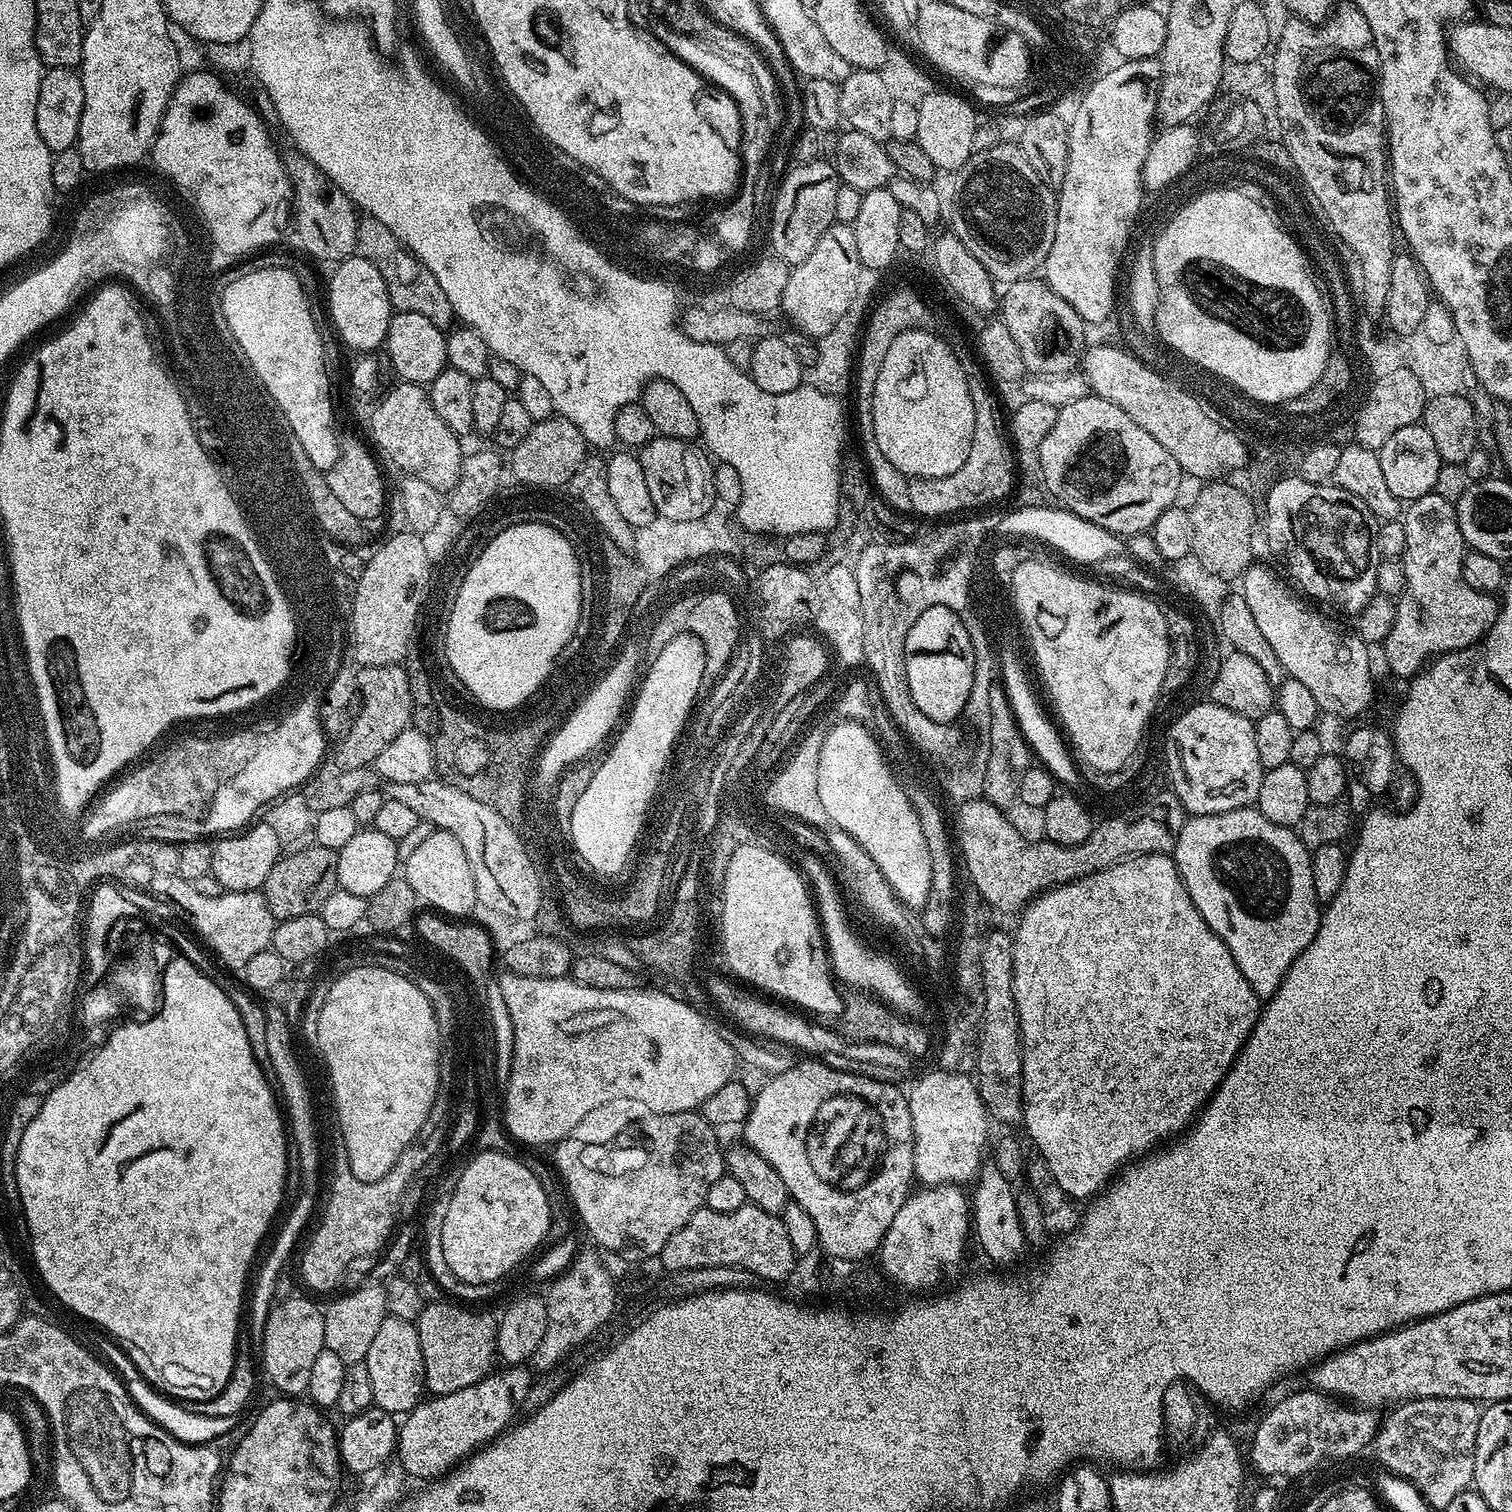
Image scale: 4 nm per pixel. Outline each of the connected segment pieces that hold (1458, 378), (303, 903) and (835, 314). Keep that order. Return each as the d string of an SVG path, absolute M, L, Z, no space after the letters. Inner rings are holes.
M1433 302L1430 310L1436 312L1436 316L1428 319L1428 324L1424 324L1424 328L1418 328L1422 335L1416 336L1416 344L1412 344L1411 355L1408 356L1404 367L1411 370L1414 378L1418 378L1418 382L1422 382L1424 391L1429 397L1442 394L1467 396L1477 413L1484 414L1487 408L1489 411L1490 401L1487 396L1482 394L1480 384L1468 361L1466 346L1462 346L1462 338L1458 338L1454 318L1449 314L1448 309L1439 302Z
M313 846L288 856L281 855L274 870L266 874L266 882L262 889L266 898L266 906L270 906L270 914L276 921L319 913L322 902L326 902L326 898L330 898L330 894L338 887L336 883L337 855L337 849L319 846Z
M832 223L826 230L826 234L822 234L822 238L818 238L818 246L814 246L810 258L806 258L806 262L795 265L788 273L788 281L786 282L786 290L782 290L782 302L779 311L788 315L788 320L800 332L805 332L805 337L819 338L826 334L836 322L841 318L842 314L850 307L850 302L857 295L857 291L862 284L860 279L862 273L862 265L858 258L858 245L854 243L854 230L850 224Z

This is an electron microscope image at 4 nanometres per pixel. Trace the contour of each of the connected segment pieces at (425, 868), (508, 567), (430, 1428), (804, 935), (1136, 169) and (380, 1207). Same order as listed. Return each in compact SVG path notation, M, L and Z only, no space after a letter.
M434 831L418 850L403 861L402 876L413 887L414 894L429 909L452 918L462 918L478 901L474 890L474 874L470 874L470 862L466 862L466 853L458 846L458 838L449 832Z
M526 527L515 528L499 536L499 539L492 543L478 564L470 566L469 573L466 574L465 581L462 582L461 589L458 590L456 600L451 601L452 609L448 614L448 629L445 632L445 654L448 665L453 668L454 674L462 680L466 686L471 686L482 700L487 700L488 705L497 705L499 711L506 711L515 708L517 701L521 697L528 696L528 692L540 683L541 677L548 670L552 657L559 652L559 648L568 639L568 634L572 631L572 625L576 622L577 603L580 601L580 566L575 551L570 545L566 545L564 540L548 528Z
M504 1366L483 1376L474 1386L454 1390L454 1394L432 1396L421 1402L403 1417L396 1437L395 1455L400 1456L399 1467L412 1468L413 1481L431 1482L448 1475L458 1464L464 1463L473 1452L491 1444L497 1436L509 1431L516 1411L532 1392L533 1373L524 1366Z
M763 843L734 850L725 874L722 911L725 913L725 939L728 948L723 952L722 960L728 963L729 970L733 972L729 973L737 981L761 993L771 994L805 1013L835 1018L843 1010L845 997L840 996L841 989L830 967L830 957L809 885L793 865L792 868L778 853L771 852Z
M1150 56L1141 60L1124 60L1104 71L1108 72L1093 79L1084 92L1087 100L1070 116L1066 170L1056 197L1054 242L1042 269L1043 279L1047 280L1054 294L1066 298L1085 325L1102 323L1116 304L1116 271L1120 268L1124 247L1130 244L1144 198L1141 176L1154 137L1156 92L1160 89L1160 62Z
M340 1154L332 1164L332 1185L328 1188L328 1201L323 1201L324 1213L319 1213L320 1225L316 1228L316 1233L312 1236L312 1241L308 1244L308 1249L304 1252L304 1257L300 1260L300 1276L304 1279L304 1284L308 1288L320 1294L327 1294L330 1286L337 1276L340 1276L342 1268L353 1267L355 1260L360 1260L363 1256L368 1256L371 1252L379 1253L388 1244L384 1238L388 1232L388 1226L392 1220L392 1207L395 1205L396 1197L400 1196L401 1175L398 1172L389 1170L380 1180L374 1182L362 1182L350 1170L347 1156Z

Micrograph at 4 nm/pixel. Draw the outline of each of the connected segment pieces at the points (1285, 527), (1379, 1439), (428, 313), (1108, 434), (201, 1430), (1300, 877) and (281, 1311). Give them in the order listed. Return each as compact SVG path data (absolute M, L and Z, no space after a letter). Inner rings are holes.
M1288 474L1277 479L1269 488L1272 489L1268 492L1268 501L1264 508L1262 504L1262 528L1268 531L1269 546L1288 567L1287 575L1291 583L1298 584L1302 588L1300 590L1313 601L1322 600L1348 611L1349 614L1360 612L1362 606L1366 606L1366 602L1370 602L1370 598L1377 595L1376 515L1368 509L1366 502L1362 502L1362 498L1354 498L1350 490L1342 490L1332 482L1315 484L1300 479L1299 475Z
M1420 1398L1393 1407L1388 1417L1383 1417L1377 1427L1374 1449L1380 1464L1391 1475L1401 1476L1420 1491L1429 1509L1442 1510L1453 1502L1458 1494L1473 1487L1474 1450L1478 1442L1478 1422L1481 1405L1474 1400L1462 1398Z
M367 214L357 219L358 238L356 239L356 251L359 256L366 258L370 266L375 266L378 274L382 274L382 282L386 282L386 294L390 294L390 302L396 312L409 312L410 314L422 314L434 326L448 330L453 327L456 320L456 312L450 306L450 298L438 286L438 278L430 274L430 270L424 265L397 236L392 233L378 218Z
M1091 394L1057 411L1054 430L1046 434L1046 442L1042 442L1038 449L1038 463L1043 487L1047 488L1049 497L1059 507L1121 538L1148 532L1158 514L1177 503L1176 495L1180 492L1182 481L1178 462L1174 462L1174 457L1152 435L1146 434L1146 430L1142 430L1130 414L1118 410L1114 402L1106 402Z
M104 1338L104 1341L100 1344L101 1353L99 1352L99 1355L106 1361L108 1367L124 1381L124 1387L128 1389L128 1394L131 1396L133 1402L135 1402L159 1428L167 1430L175 1440L180 1440L183 1444L202 1444L208 1446L216 1442L212 1440L218 1439L219 1436L226 1435L232 1426L234 1426L233 1418L206 1418L206 1414L194 1414L185 1407L183 1403L169 1398L167 1395L161 1394L161 1396L159 1396L159 1394L144 1381L144 1376L136 1369L135 1362L132 1361L123 1350L125 1351L119 1343Z
M1249 806L1185 819L1174 859L1194 906L1198 906L1202 918L1206 918L1210 930L1226 942L1253 992L1261 998L1272 997L1300 952L1306 950L1306 946L1314 942L1314 934L1318 934L1322 905L1314 894L1312 852L1292 828L1270 822L1270 818Z
M293 1294L288 1300L273 1303L263 1317L264 1333L258 1340L258 1360L262 1372L277 1388L277 1393L288 1398L300 1398L310 1386L310 1373L318 1354L324 1349L324 1313L321 1305Z

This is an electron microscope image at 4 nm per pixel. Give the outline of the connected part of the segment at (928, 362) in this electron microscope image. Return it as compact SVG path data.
M909 327L908 331L898 334L894 342L890 342L890 350L886 350L886 358L882 361L882 370L878 370L878 382L874 386L874 438L878 442L878 450L886 454L886 458L895 468L902 470L902 474L909 478L919 478L929 480L930 478L942 478L954 474L966 462L970 454L970 442L974 442L974 402L970 398L970 386L968 385L967 374L964 367L958 362L955 352L948 345L948 341L935 331L927 328Z

